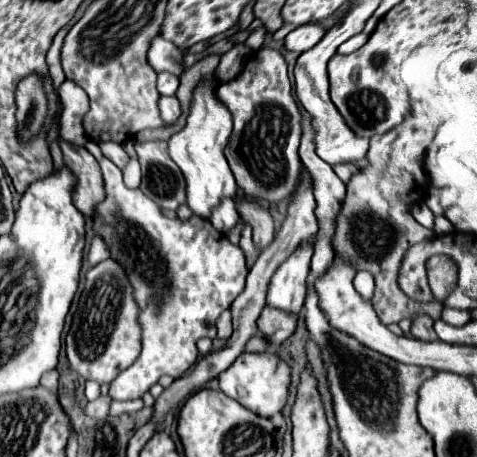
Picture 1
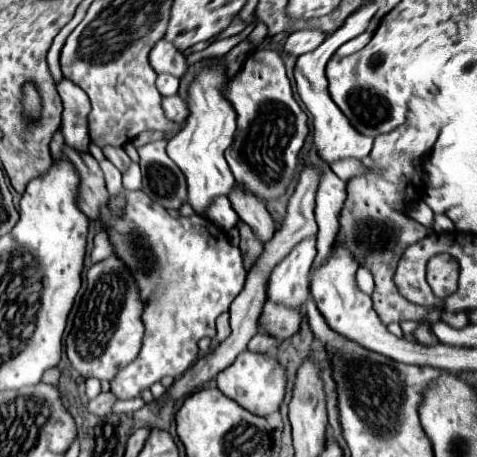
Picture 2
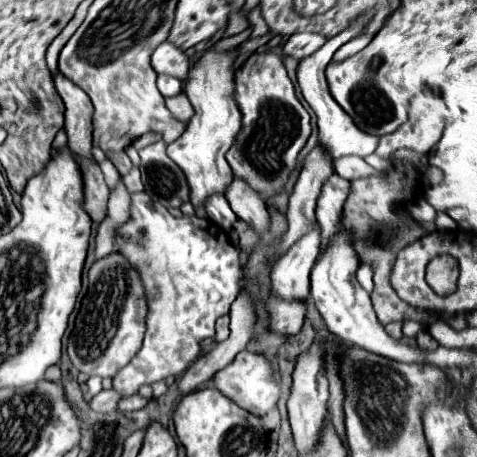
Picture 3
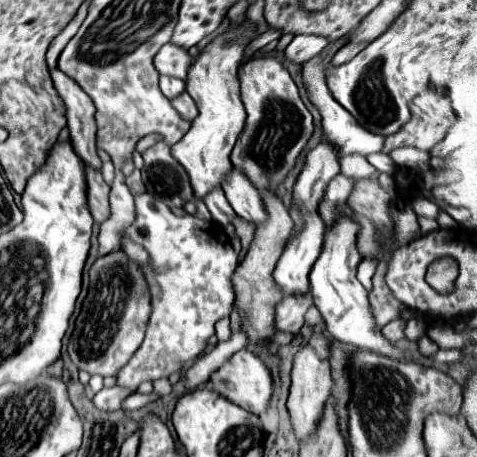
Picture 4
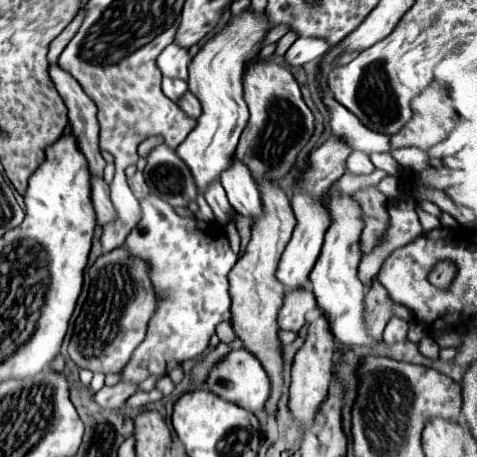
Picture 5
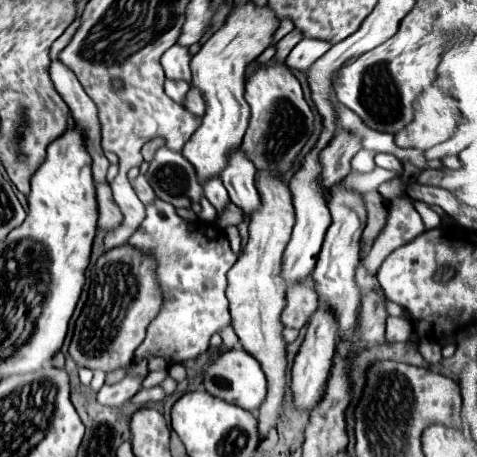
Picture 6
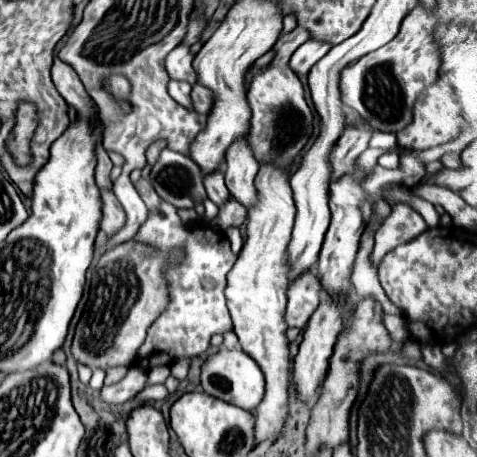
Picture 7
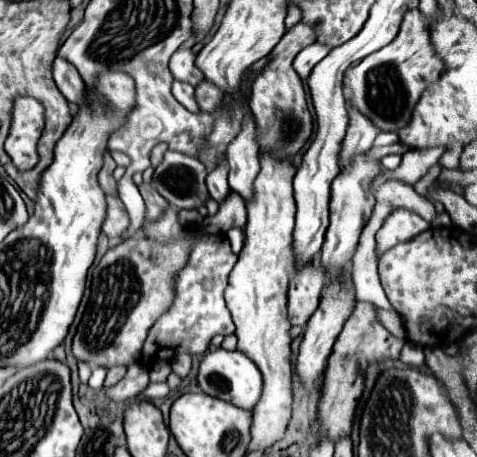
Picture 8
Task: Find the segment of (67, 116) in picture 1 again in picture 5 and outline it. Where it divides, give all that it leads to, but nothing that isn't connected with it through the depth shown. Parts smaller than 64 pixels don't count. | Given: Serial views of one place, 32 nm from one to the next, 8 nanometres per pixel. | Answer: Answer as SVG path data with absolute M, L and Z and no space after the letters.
M58 64L50 66L50 78L62 96L64 104L68 106L68 118L72 132L78 138L78 146L84 152L84 156L90 162L90 170L96 178L104 176L106 160L100 154L98 148L98 120L96 120L96 104L86 96L82 86L78 84L72 74L68 74Z

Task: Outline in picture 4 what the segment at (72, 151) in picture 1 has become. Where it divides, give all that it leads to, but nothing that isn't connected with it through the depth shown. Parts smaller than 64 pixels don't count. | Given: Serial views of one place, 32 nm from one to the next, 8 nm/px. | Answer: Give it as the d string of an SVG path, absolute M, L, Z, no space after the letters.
M90 166L86 168L86 176L88 176L88 204L92 210L92 216L96 224L102 224L104 220L110 218L110 202L108 202L110 186L104 182L102 174Z

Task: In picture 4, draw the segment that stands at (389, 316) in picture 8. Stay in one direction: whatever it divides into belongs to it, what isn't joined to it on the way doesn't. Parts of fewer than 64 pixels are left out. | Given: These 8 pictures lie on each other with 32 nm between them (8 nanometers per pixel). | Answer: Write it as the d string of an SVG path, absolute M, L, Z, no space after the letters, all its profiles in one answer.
M396 318L396 320L392 320L392 322L388 322L388 324L386 324L384 334L386 334L386 338L390 338L392 342L398 342L398 340L402 340L402 338L404 338L404 328L406 328L406 322Z

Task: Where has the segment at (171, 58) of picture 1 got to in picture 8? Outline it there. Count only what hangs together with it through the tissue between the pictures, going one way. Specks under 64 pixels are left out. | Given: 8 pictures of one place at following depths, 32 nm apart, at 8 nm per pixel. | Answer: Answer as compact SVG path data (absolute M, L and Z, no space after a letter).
M180 48L178 52L174 52L172 60L170 60L170 70L172 70L174 78L180 82L198 86L204 80L204 74L196 68L194 60L196 60L196 54L190 48Z

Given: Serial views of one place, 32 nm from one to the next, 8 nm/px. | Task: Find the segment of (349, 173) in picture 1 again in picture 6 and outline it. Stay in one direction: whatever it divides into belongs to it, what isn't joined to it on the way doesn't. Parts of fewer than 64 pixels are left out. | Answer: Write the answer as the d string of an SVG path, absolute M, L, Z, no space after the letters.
M361 150L351 160L351 167L356 172L371 172L376 167L374 162L375 155L375 151Z

